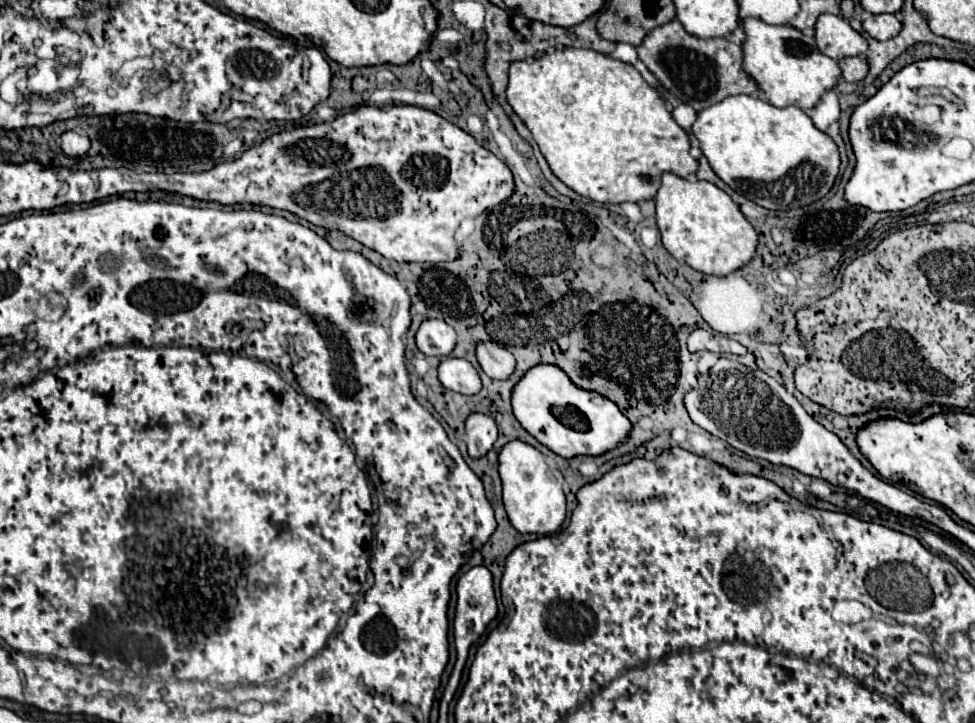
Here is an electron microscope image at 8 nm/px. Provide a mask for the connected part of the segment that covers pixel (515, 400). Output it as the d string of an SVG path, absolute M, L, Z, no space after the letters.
M557 366L531 368L515 386L511 404L521 426L551 452L567 460L605 454L623 444L631 432L629 418L609 398L579 390Z

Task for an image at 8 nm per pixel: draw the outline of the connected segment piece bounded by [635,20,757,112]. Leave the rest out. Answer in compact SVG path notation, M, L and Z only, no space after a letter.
M671 20L645 34L641 46L635 48L639 60L649 72L681 102L693 106L697 112L721 102L733 94L751 94L757 90L755 82L741 66L741 46L725 38L697 38L683 30L679 20Z

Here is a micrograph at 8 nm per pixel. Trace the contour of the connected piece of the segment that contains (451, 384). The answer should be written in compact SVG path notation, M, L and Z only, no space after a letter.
M445 358L439 364L439 380L447 390L467 396L479 394L483 388L477 370L471 366L471 362L461 358Z

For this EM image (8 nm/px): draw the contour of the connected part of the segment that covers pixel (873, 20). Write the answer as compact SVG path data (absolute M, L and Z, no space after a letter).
M877 14L877 16L869 16L867 20L863 20L863 30L871 38L883 42L883 40L899 34L901 22L895 18L895 14Z

